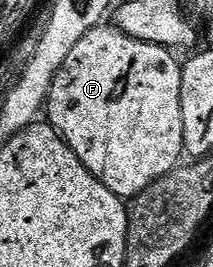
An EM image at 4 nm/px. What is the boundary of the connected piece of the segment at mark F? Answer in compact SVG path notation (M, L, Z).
M103 24L82 37L78 41L74 50L67 56L66 62L62 64L61 70L56 74L53 80L52 88L48 93L46 103L46 118L50 125L60 133L61 138L67 142L69 148L80 158L80 163L96 177L102 184L106 184L106 188L110 188L110 192L114 192L119 198L125 200L135 200L138 195L145 190L147 186L153 184L160 178L166 177L170 171L177 169L181 165L182 155L184 154L184 125L182 124L182 69L181 59L176 59L171 49L166 46L160 46L152 52L150 58L136 58L136 50L142 50L142 41L132 39L129 34L115 25Z

